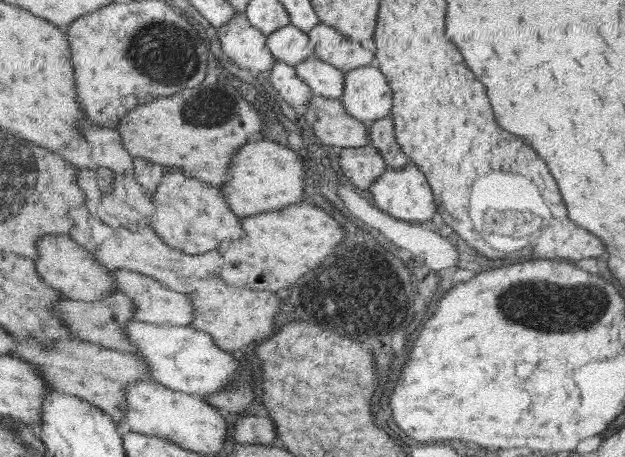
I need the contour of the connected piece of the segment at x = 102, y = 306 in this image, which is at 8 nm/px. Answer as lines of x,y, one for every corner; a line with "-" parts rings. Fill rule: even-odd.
114,291
112,294
113,296
111,296
111,298
115,298
115,300
105,300
105,298
101,298
100,300
83,302
79,300
62,299
58,300
58,302
52,306
52,309
60,314
62,326
65,325
70,330
72,336
80,341
86,341
87,343
101,345
103,348
123,351
137,356
136,352
138,352
138,350
129,344
129,338
125,336
126,332
124,331
124,326
133,319
134,304
128,296
125,296
123,293
121,294
121,292
117,294
-
115,312
119,314
119,320
111,320
111,316
113,316

